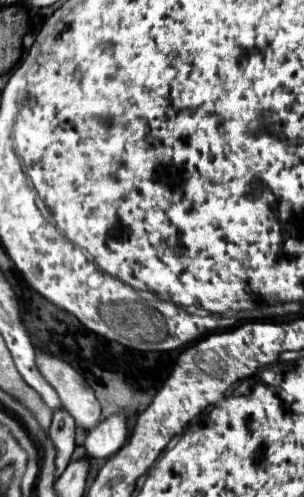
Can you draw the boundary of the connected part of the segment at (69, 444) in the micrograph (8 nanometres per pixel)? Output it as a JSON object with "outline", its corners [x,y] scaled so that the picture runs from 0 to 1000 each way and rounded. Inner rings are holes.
{"outline":[[[194,821],[174,829],[174,849],[168,849],[161,873],[188,901],[181,930],[188,930],[188,958],[194,958],[220,942],[234,913],[247,905],[247,845],[214,821]]]}

